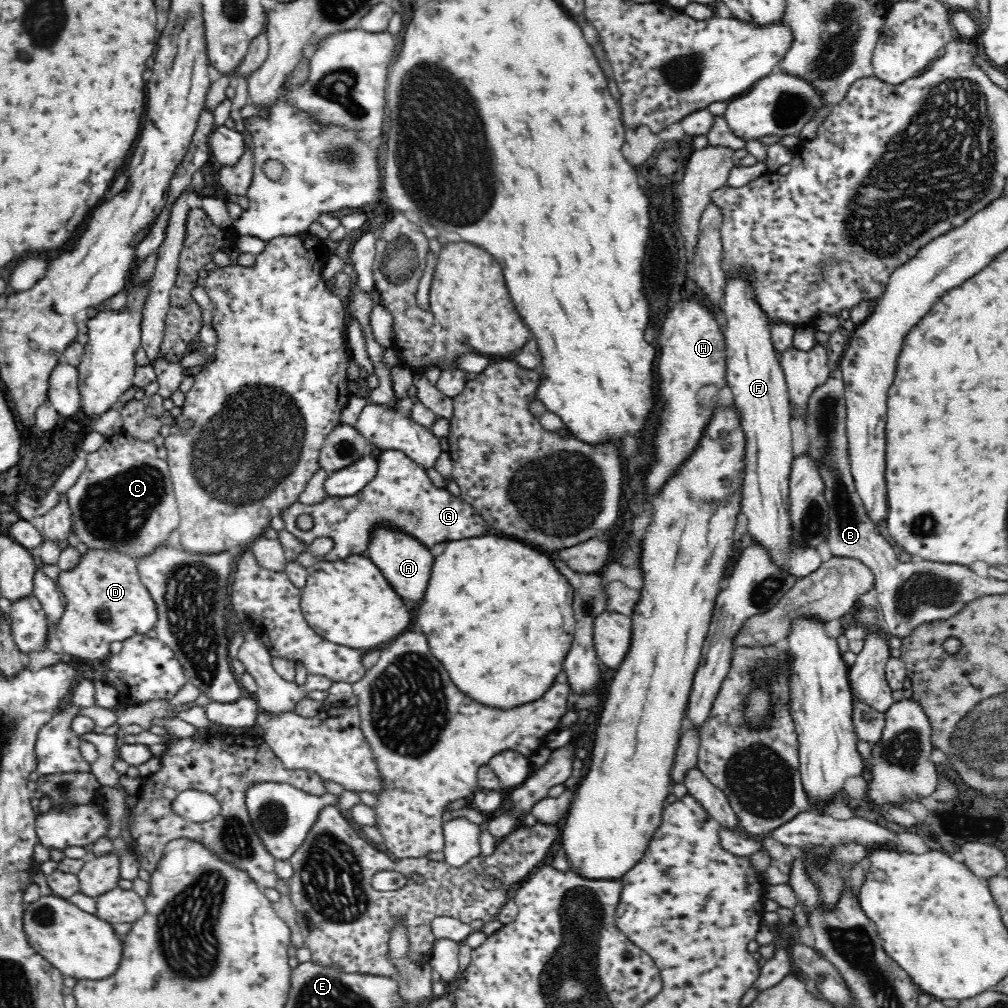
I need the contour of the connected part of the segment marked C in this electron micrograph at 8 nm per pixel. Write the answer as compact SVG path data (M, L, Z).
M125 431L107 437L98 450L87 453L86 466L66 495L73 518L73 540L84 542L89 549L109 548L138 560L154 552L172 530L179 528L180 515L167 460L158 457L153 440L138 440Z

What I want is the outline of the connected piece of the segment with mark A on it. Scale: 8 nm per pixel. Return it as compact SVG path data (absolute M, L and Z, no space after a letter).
M380 527L371 534L366 556L380 569L382 575L386 577L386 581L404 602L412 604L421 602L431 577L434 562L430 549L402 531L392 531L388 527Z

